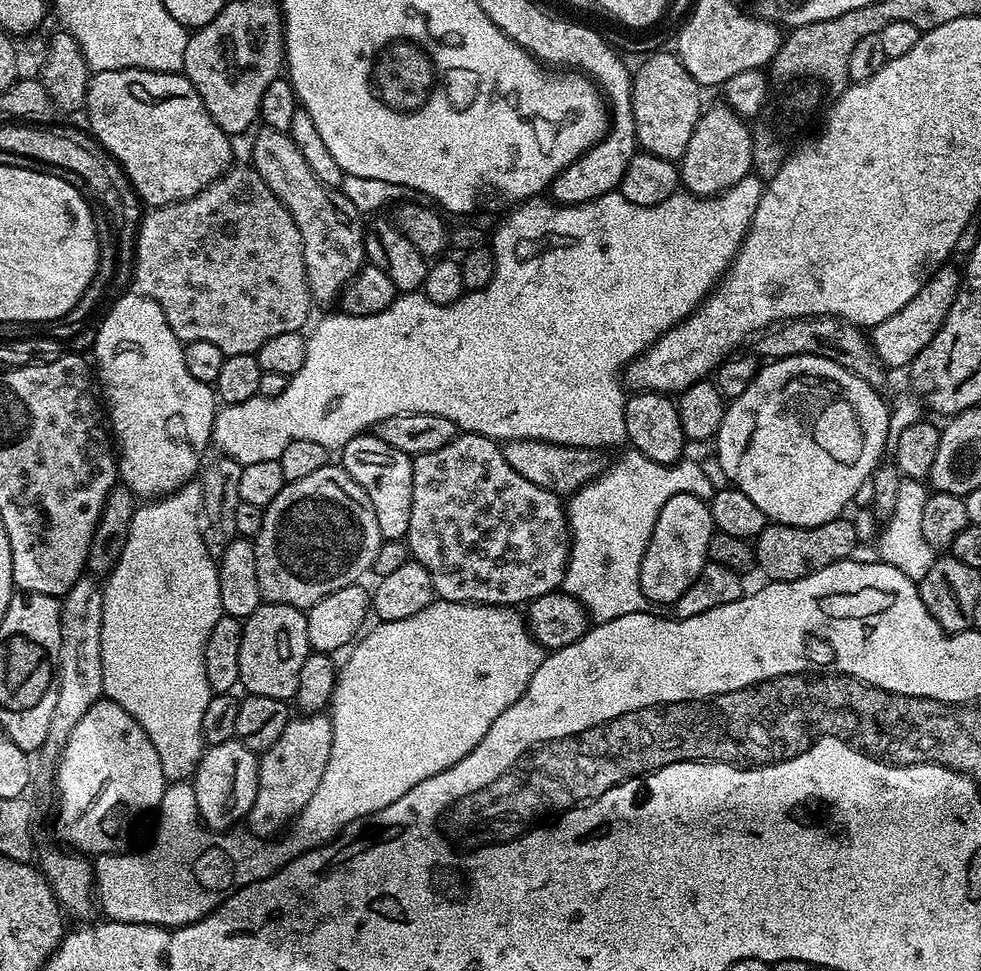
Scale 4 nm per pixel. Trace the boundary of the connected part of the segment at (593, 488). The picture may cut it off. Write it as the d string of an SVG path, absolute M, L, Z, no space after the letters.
M628 450L621 460L609 463L595 480L571 493L569 500L572 501L566 504L570 551L562 588L586 609L595 623L605 624L614 618L622 618L622 614L649 611L649 602L640 585L640 563L646 554L650 534L654 534L654 522L658 522L662 506L666 506L674 494L683 492L693 492L699 500L711 501L714 491L714 483L704 473L703 466L688 459L681 458L674 464L659 464L641 452Z

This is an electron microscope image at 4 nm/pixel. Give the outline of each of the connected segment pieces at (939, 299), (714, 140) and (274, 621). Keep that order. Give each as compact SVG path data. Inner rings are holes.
M937 267L920 287L918 294L914 294L914 298L910 298L910 302L906 302L906 306L902 306L898 314L890 314L886 322L878 322L870 329L871 348L886 369L907 369L912 360L918 358L918 354L922 354L926 346L930 346L934 334L938 334L946 314L950 314L950 306L954 306L954 298L962 279L959 267L948 267Z
M727 106L705 107L686 145L686 154L678 162L683 191L693 196L719 196L730 186L742 182L753 171L752 130L745 117ZM745 124L745 125L744 125Z
M262 602L243 621L242 646L238 650L239 687L249 696L291 701L298 690L302 662L310 655L305 609Z

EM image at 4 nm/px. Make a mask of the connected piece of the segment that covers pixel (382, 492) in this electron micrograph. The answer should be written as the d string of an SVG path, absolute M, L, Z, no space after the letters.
M375 434L350 438L350 442L339 449L338 456L340 467L366 490L366 498L370 498L370 506L374 506L374 514L378 517L381 541L403 541L410 530L410 502L414 494L412 457L402 454L402 450L394 450L394 446L382 442Z

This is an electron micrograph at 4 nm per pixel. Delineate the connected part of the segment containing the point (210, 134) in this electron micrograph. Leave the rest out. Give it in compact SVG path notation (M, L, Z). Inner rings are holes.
M123 68L122 70L92 72L88 77L87 112L89 124L87 127L90 129L91 135L120 163L120 168L124 171L124 175L127 176L128 181L132 183L133 188L135 188L136 195L145 205L152 208L161 208L167 204L177 204L183 200L194 198L194 194L198 194L203 188L210 187L211 184L216 182L216 179L223 176L225 172L233 167L233 137L229 136L227 132L222 131L214 122L214 118L210 118L210 114L198 94L198 90L194 90L194 86L188 80L188 77L180 72L155 72L154 70L146 70L145 68Z

